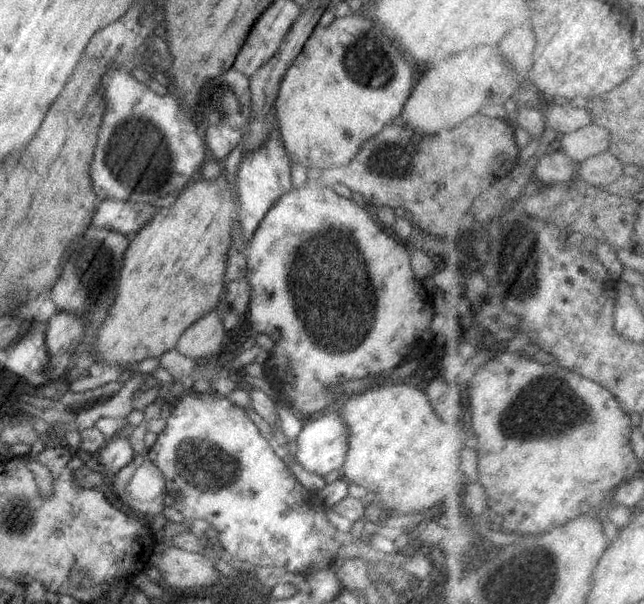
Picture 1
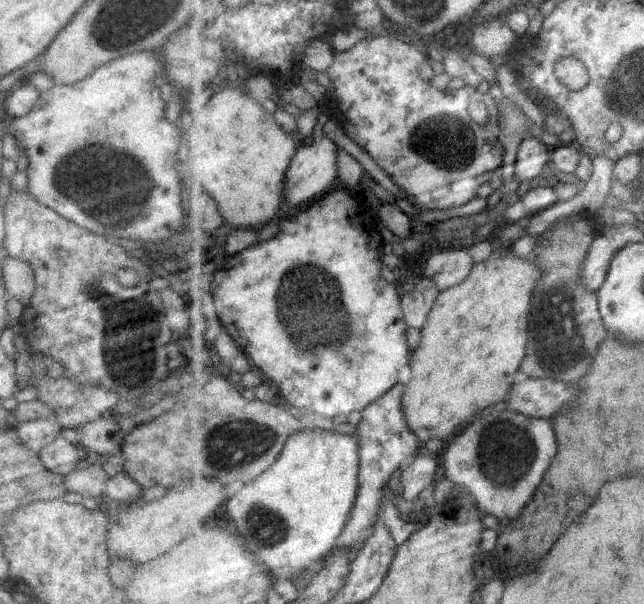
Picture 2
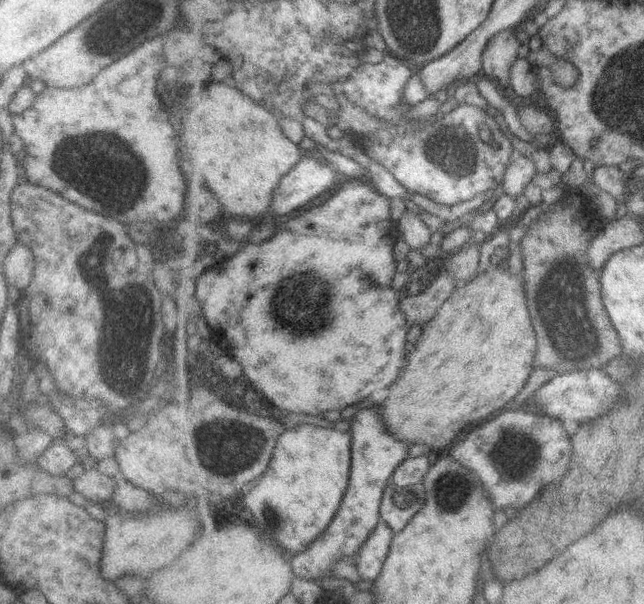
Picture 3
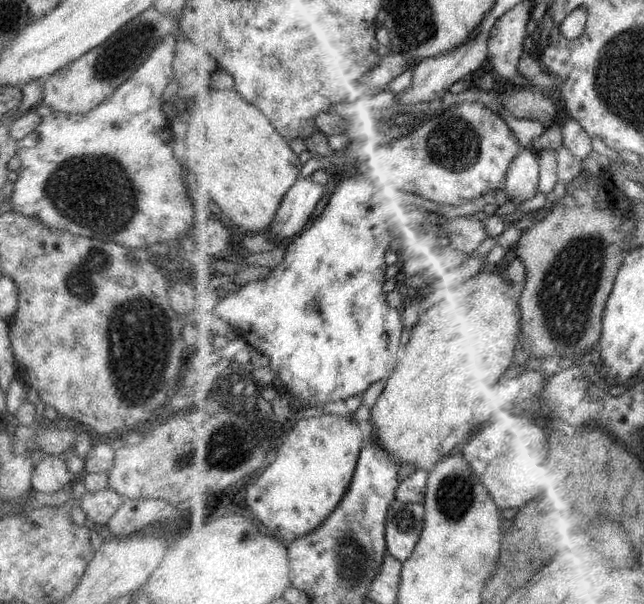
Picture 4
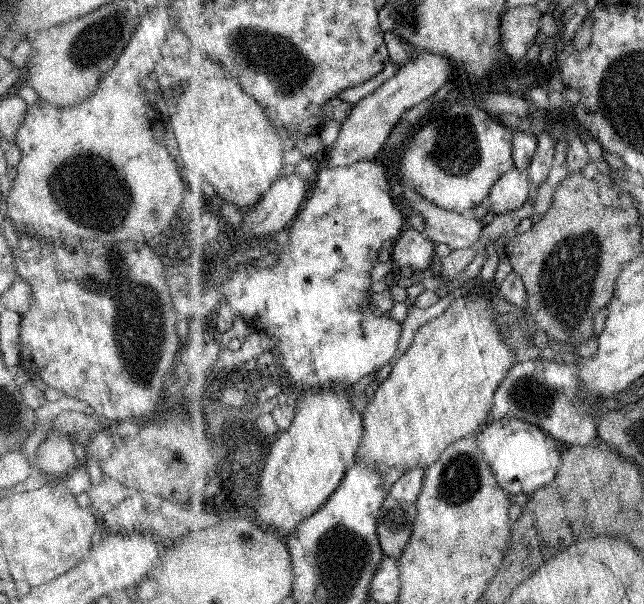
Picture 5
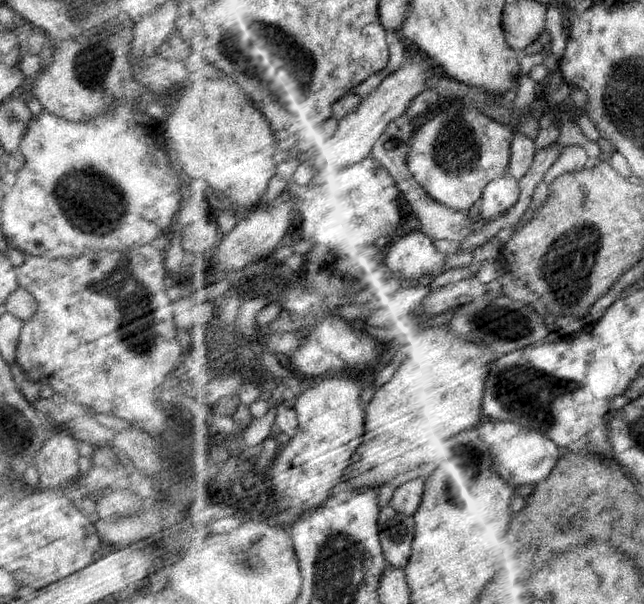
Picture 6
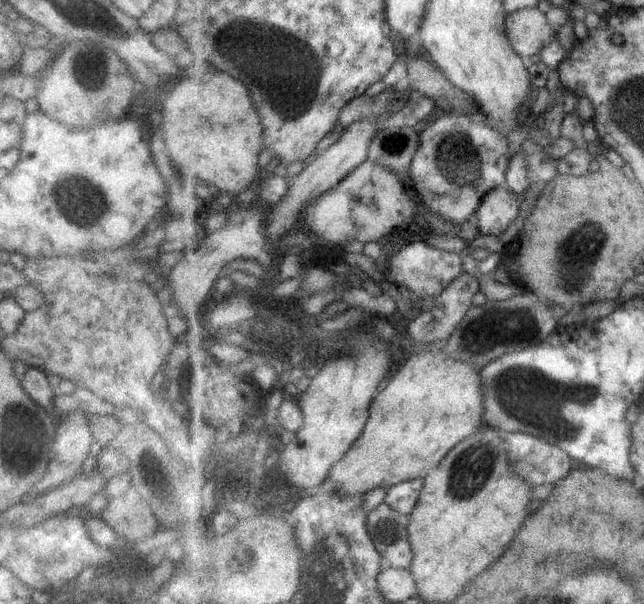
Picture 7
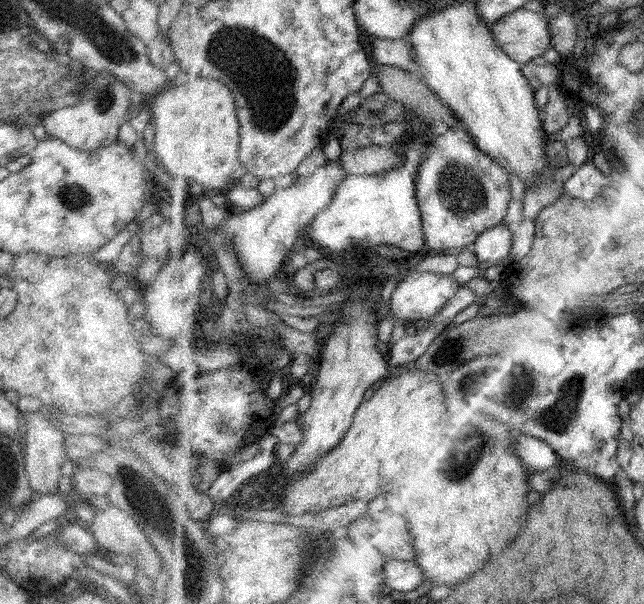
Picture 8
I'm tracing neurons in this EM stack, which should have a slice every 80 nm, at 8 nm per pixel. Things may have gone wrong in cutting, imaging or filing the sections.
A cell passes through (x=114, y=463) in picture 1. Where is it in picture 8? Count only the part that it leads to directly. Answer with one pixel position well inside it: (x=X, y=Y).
(x=495, y=246)

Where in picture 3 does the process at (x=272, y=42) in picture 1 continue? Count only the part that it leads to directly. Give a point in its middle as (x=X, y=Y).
(x=371, y=562)

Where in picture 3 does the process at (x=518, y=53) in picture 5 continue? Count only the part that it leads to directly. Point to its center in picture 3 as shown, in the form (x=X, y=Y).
(x=501, y=55)

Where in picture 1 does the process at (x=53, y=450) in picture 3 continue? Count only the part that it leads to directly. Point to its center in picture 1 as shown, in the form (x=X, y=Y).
(x=592, y=140)

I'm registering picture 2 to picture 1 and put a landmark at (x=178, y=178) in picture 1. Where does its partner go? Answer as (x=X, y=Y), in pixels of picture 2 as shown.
(x=466, y=429)

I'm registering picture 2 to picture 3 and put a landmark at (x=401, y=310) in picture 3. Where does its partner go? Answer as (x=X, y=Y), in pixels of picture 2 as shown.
(x=397, y=303)

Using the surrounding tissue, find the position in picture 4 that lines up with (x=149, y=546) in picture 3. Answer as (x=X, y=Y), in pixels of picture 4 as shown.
(x=138, y=553)

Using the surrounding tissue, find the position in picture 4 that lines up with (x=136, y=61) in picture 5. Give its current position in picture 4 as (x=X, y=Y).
(x=148, y=77)

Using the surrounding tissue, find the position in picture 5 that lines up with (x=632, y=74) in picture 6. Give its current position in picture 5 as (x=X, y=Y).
(x=634, y=79)

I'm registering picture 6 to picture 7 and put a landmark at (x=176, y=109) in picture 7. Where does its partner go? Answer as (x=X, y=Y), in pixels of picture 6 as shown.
(x=179, y=114)

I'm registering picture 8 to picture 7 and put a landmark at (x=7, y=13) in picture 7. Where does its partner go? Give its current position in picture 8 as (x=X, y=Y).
(x=27, y=42)

